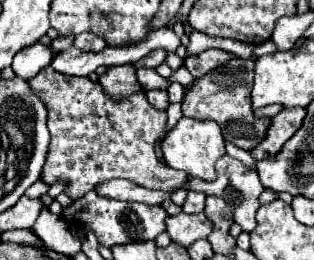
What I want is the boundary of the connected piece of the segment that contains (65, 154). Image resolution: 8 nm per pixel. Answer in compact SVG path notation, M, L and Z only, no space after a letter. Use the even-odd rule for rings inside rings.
M51 66L43 68L35 78L27 80L27 84L45 104L49 114L47 126L51 132L51 142L41 170L41 180L47 186L65 182L63 192L75 200L87 190L93 190L99 184L115 178L127 178L139 186L169 194L189 184L187 174L165 166L157 158L155 144L165 134L167 114L155 110L143 92L133 94L133 98L123 102L115 102L103 94L97 82L61 74Z

